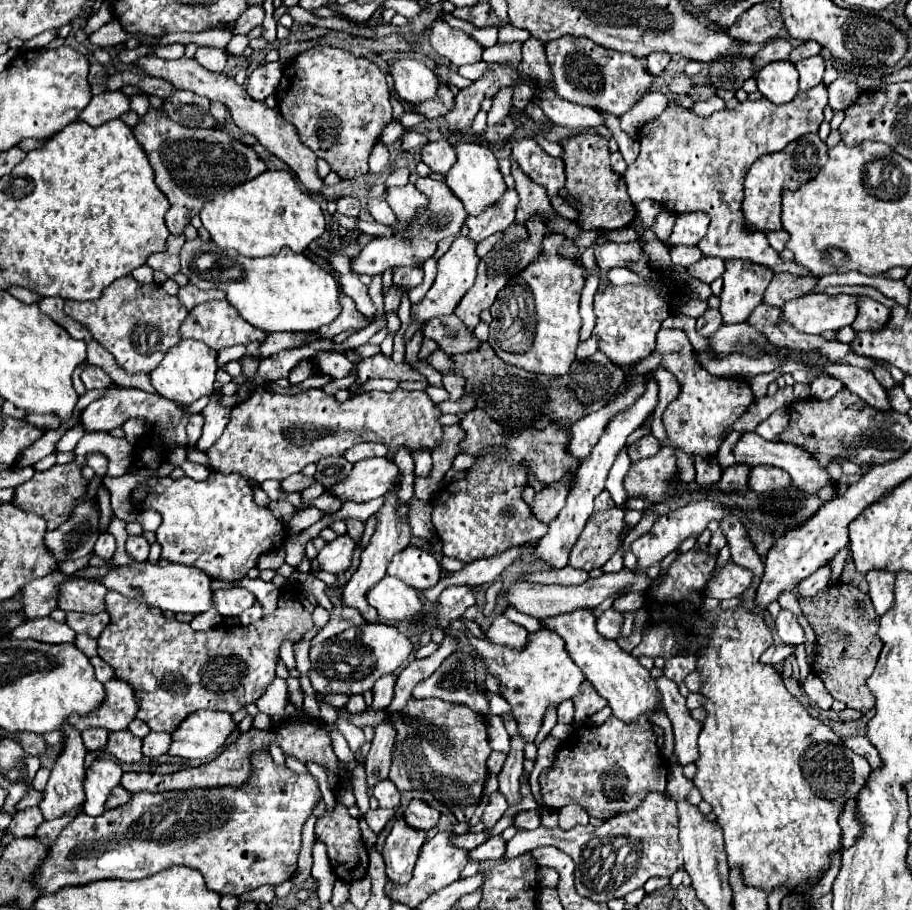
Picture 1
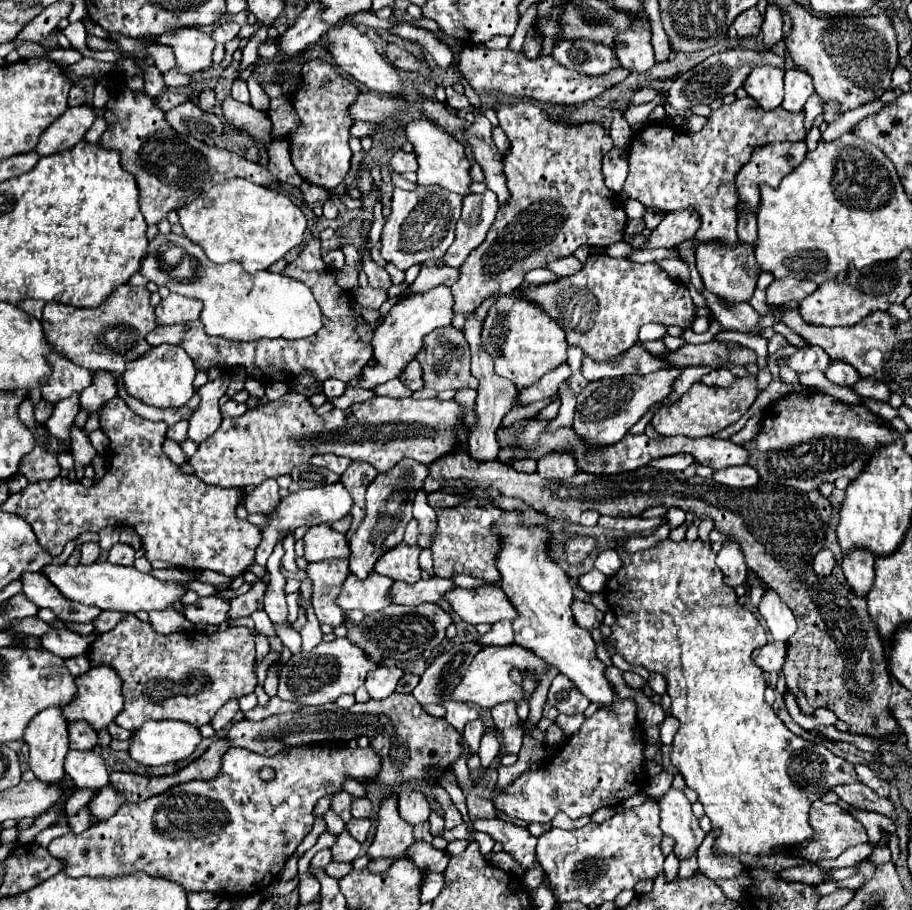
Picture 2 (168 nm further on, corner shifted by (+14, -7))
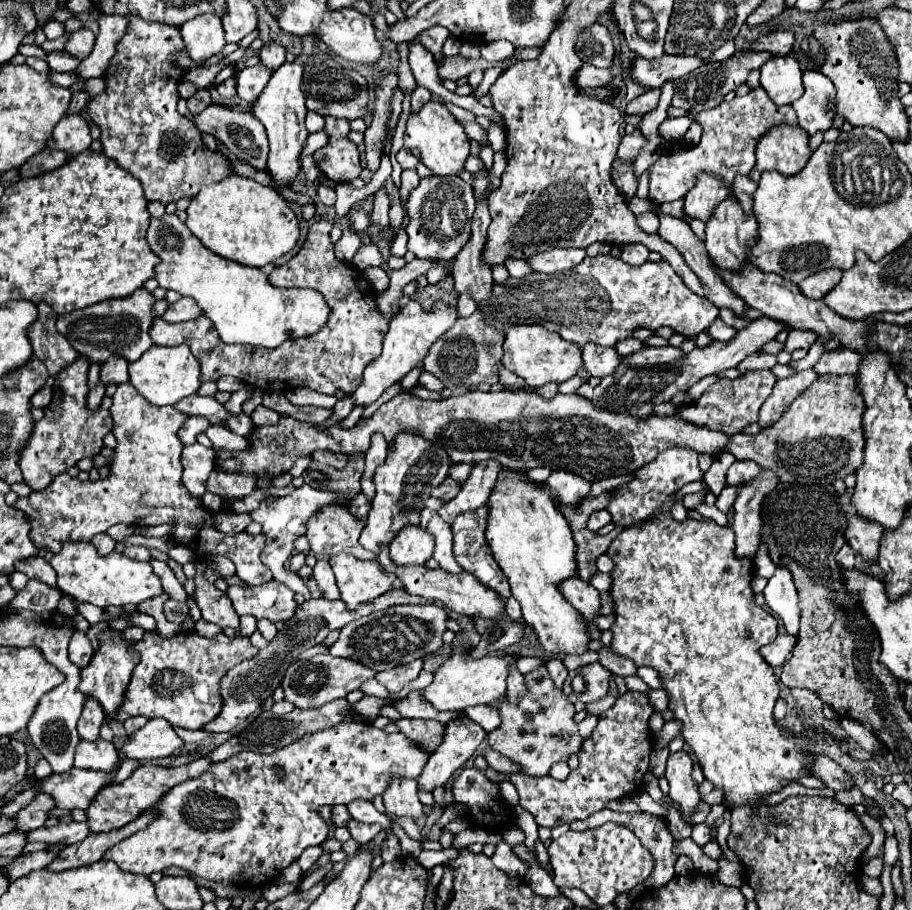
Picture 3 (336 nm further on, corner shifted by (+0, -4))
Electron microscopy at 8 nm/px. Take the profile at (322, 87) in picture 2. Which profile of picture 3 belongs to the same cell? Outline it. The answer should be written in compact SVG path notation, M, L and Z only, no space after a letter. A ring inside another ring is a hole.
M327 117L325 133L329 135L329 145L315 151L313 155L321 173L339 183L349 183L361 173L359 151L357 145L347 139L349 131L349 121Z

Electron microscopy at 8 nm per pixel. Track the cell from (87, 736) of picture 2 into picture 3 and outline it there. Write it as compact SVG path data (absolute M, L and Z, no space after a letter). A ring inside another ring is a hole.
M87 697L85 703L83 703L83 713L81 713L79 723L77 723L79 737L87 739L87 741L99 739L99 727L101 727L103 721L105 721L103 707L93 697Z

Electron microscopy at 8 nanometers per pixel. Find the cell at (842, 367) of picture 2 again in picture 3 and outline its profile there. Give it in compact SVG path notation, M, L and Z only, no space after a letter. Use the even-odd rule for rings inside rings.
M837 347L833 351L825 351L821 359L813 365L815 373L823 375L857 375L861 355L849 347Z

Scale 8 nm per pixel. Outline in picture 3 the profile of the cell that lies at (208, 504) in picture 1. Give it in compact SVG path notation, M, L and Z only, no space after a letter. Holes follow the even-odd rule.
M129 383L117 385L113 393L113 435L117 439L115 461L111 463L111 473L107 479L99 481L79 481L67 473L55 477L55 481L39 493L17 499L15 507L25 513L31 521L31 539L41 549L51 549L59 553L67 541L91 541L97 533L105 533L111 525L157 526L175 523L171 539L177 545L189 547L199 559L209 555L225 555L235 567L237 575L247 585L263 585L271 581L271 571L261 563L259 553L263 549L263 535L225 535L213 527L213 515L203 509L201 499L193 499L181 481L181 449L177 431L187 419L185 413L177 411L173 405L153 407L143 401L135 387Z

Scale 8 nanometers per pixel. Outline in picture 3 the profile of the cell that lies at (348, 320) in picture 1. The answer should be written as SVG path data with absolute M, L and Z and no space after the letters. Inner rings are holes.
M331 221L313 223L307 231L307 241L301 251L285 265L275 267L275 271L269 275L271 285L281 289L309 287L325 297L327 305L331 307L331 317L323 329L319 329L319 333L285 341L279 345L279 349L251 349L251 345L223 343L207 317L183 323L167 323L157 317L149 329L153 345L187 343L201 365L201 381L217 381L223 375L231 375L263 393L287 393L297 387L309 387L325 395L335 395L337 391L353 393L361 383L365 367L379 355L383 337L387 333L387 321L377 311L375 291L363 273L351 263L335 259L333 245L329 241L331 227Z

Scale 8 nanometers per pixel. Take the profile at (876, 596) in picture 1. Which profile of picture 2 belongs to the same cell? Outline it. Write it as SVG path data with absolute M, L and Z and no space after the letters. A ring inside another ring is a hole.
M855 552L853 556L843 558L841 568L855 596L867 598L869 588L873 588L875 582L875 556L865 556L865 552Z

